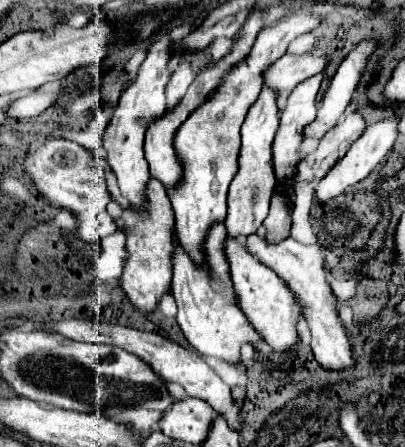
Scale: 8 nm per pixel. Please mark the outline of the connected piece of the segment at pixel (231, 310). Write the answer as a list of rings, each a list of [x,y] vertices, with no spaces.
[[[214,226],[210,230],[206,240],[206,252],[210,254],[210,274],[198,274],[194,266],[190,266],[190,260],[186,254],[182,254],[182,246],[178,246],[176,240],[176,254],[174,254],[174,298],[178,304],[178,324],[190,342],[190,346],[202,356],[202,358],[218,358],[226,364],[242,364],[242,352],[240,348],[244,344],[252,346],[258,354],[258,344],[262,342],[262,336],[252,328],[246,314],[238,306],[236,292],[230,278],[230,264],[226,262],[226,256],[222,256],[220,246],[226,242],[226,228]]]

